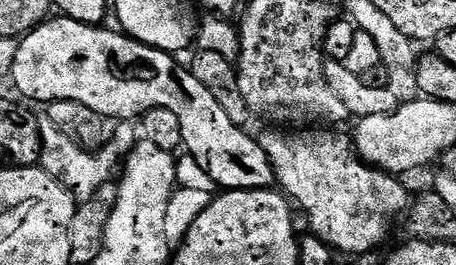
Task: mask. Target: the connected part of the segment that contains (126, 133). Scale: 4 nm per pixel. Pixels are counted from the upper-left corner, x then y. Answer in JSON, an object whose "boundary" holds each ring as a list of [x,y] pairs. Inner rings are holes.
{"boundary":[[[49,119],[39,120],[38,126],[42,136],[40,167],[48,175],[52,175],[52,179],[56,179],[64,188],[70,190],[75,202],[78,203],[81,203],[84,199],[92,199],[92,195],[96,195],[96,191],[100,191],[102,184],[115,176],[116,170],[123,164],[126,154],[136,144],[136,129],[130,123],[119,124],[117,126],[119,129],[115,133],[113,130],[112,136],[106,144],[93,151],[83,149],[81,145],[68,140],[64,131],[60,131],[60,127],[56,127],[56,123],[52,123]],[[114,168],[116,168],[115,173]]]}

